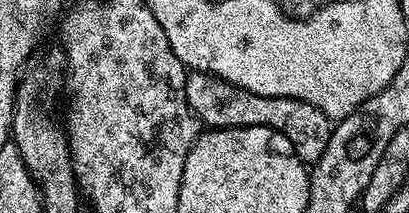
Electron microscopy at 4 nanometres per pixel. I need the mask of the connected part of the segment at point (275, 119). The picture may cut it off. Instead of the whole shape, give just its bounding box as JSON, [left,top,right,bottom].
[186,72,331,163]

